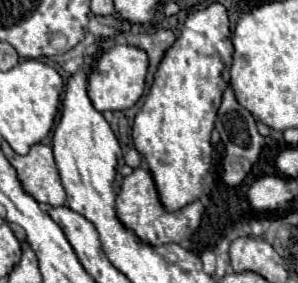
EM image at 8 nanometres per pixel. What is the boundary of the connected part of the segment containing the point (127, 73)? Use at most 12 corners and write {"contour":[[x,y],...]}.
{"contour":[[113,44],[91,64],[95,110],[127,110],[143,94],[147,54]]}

